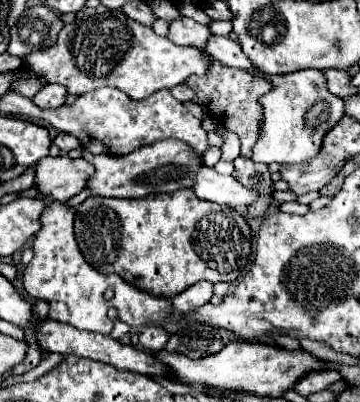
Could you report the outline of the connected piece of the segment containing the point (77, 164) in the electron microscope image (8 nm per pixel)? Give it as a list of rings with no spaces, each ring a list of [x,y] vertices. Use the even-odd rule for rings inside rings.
[[[68,155],[46,157],[36,163],[36,189],[40,195],[66,203],[86,187],[86,179],[94,167],[86,159],[70,159]]]

